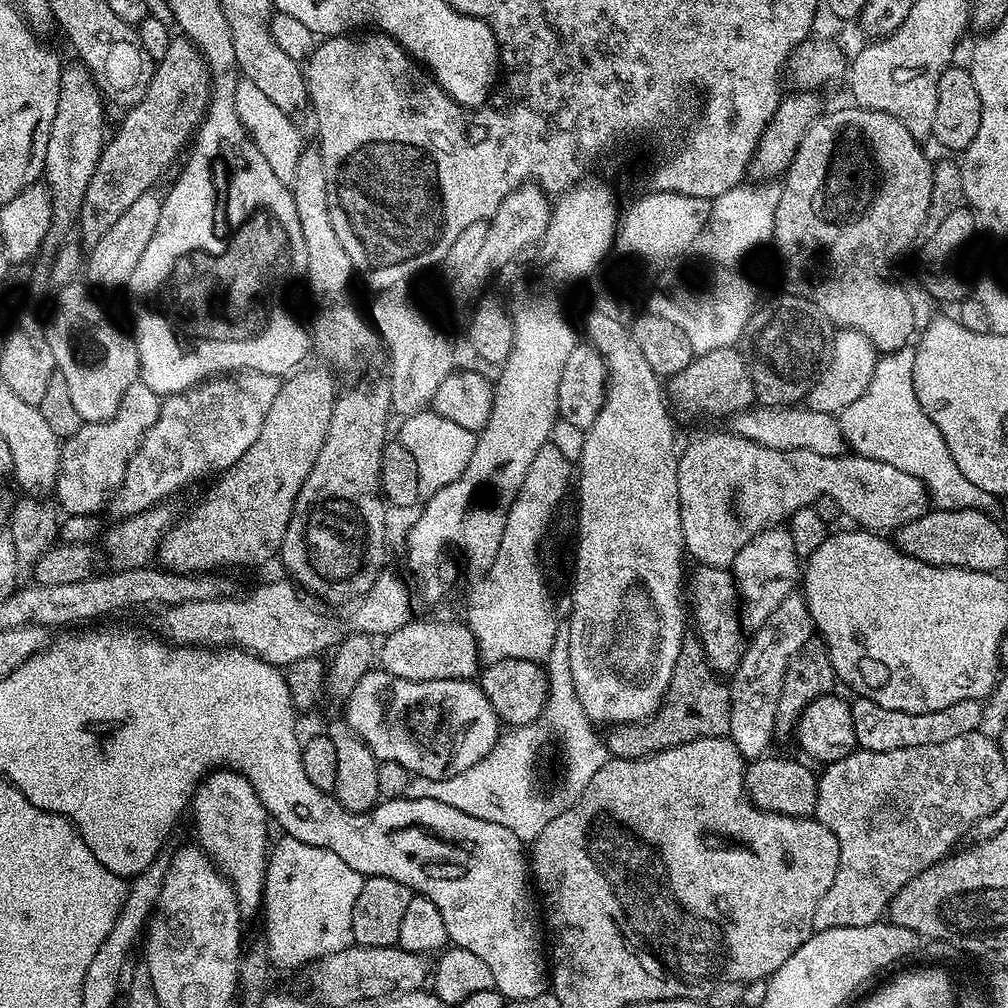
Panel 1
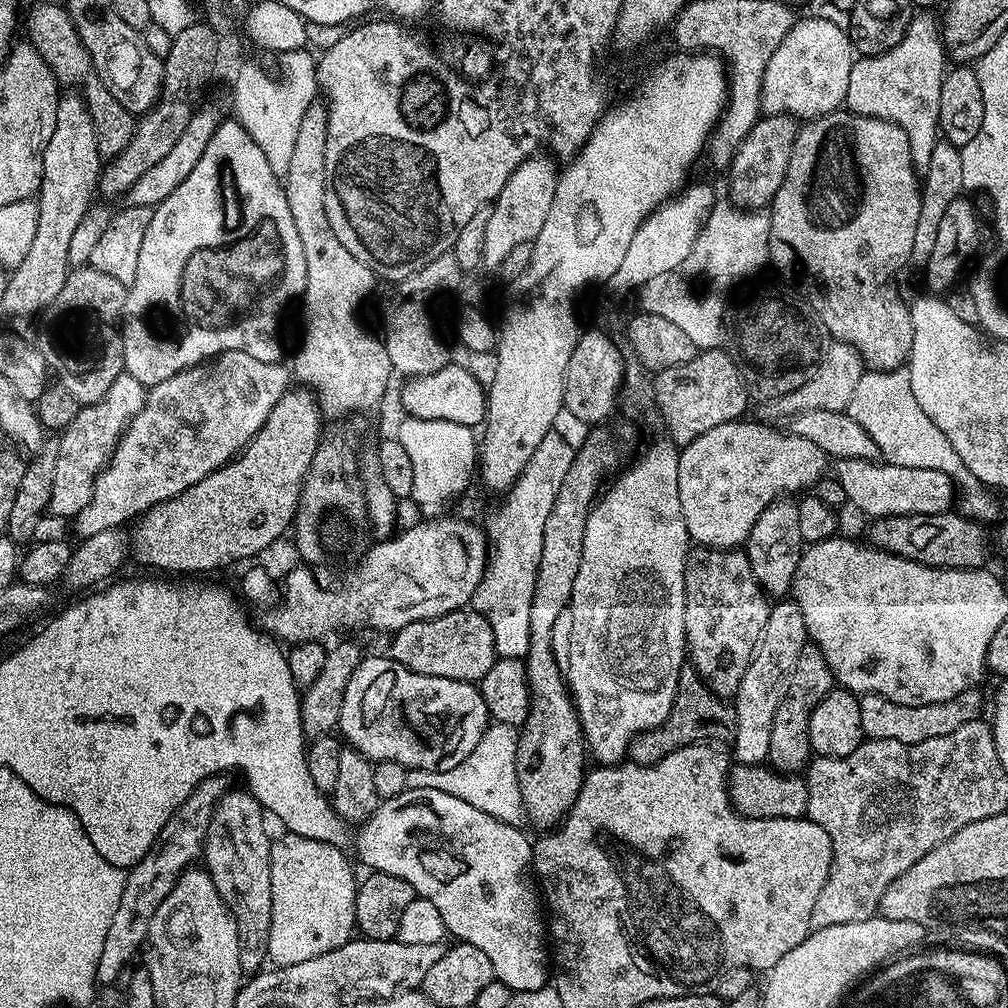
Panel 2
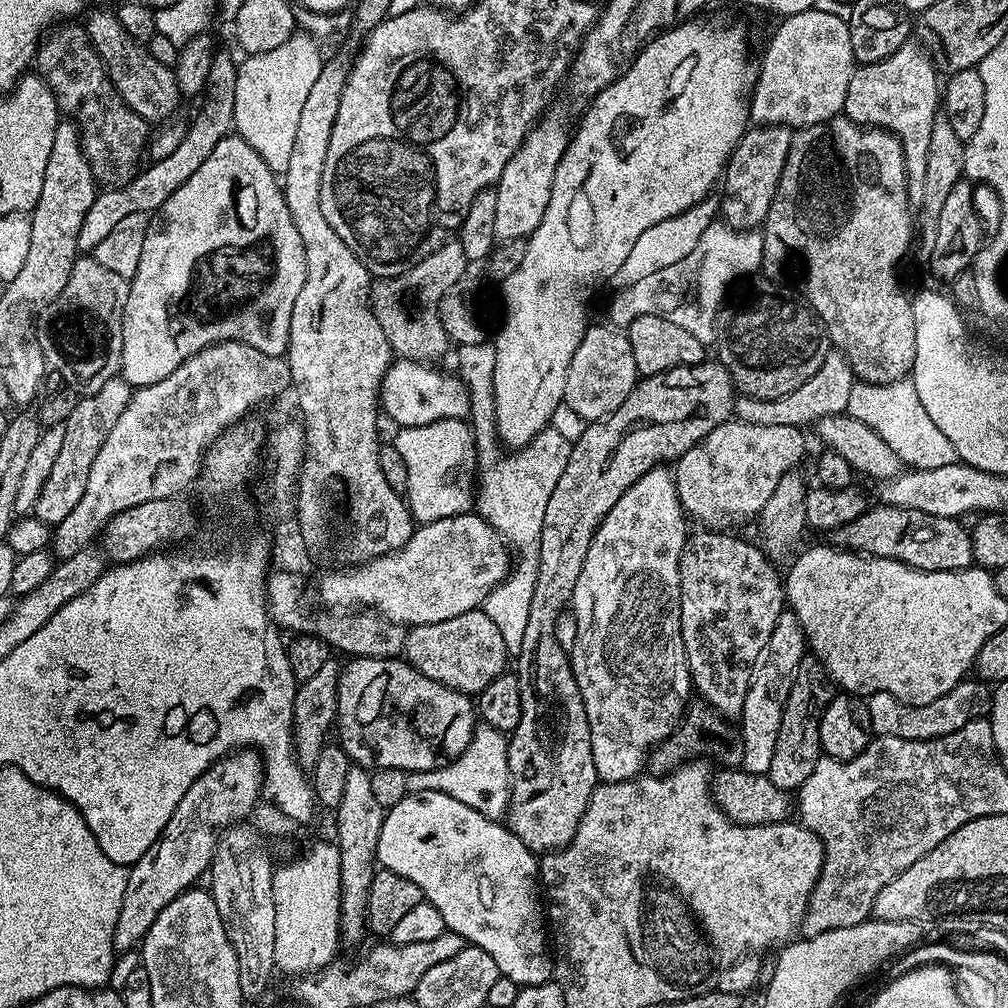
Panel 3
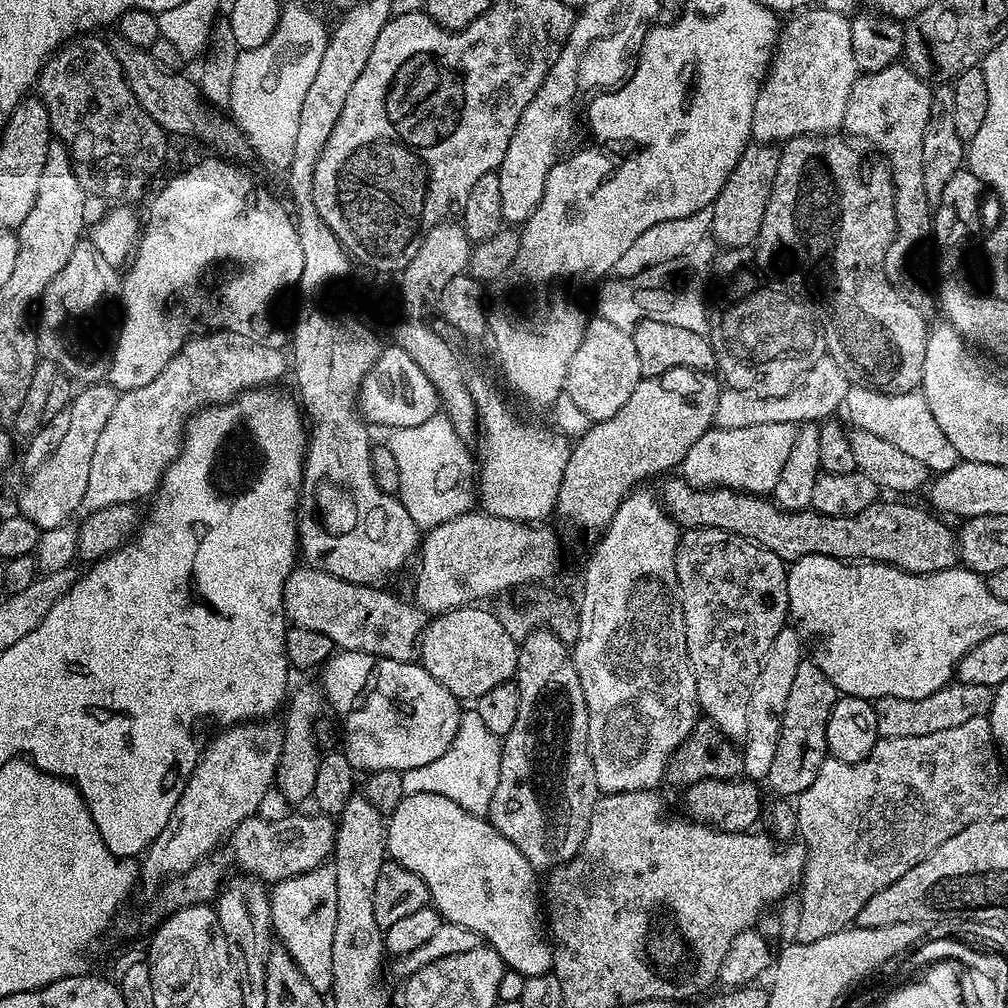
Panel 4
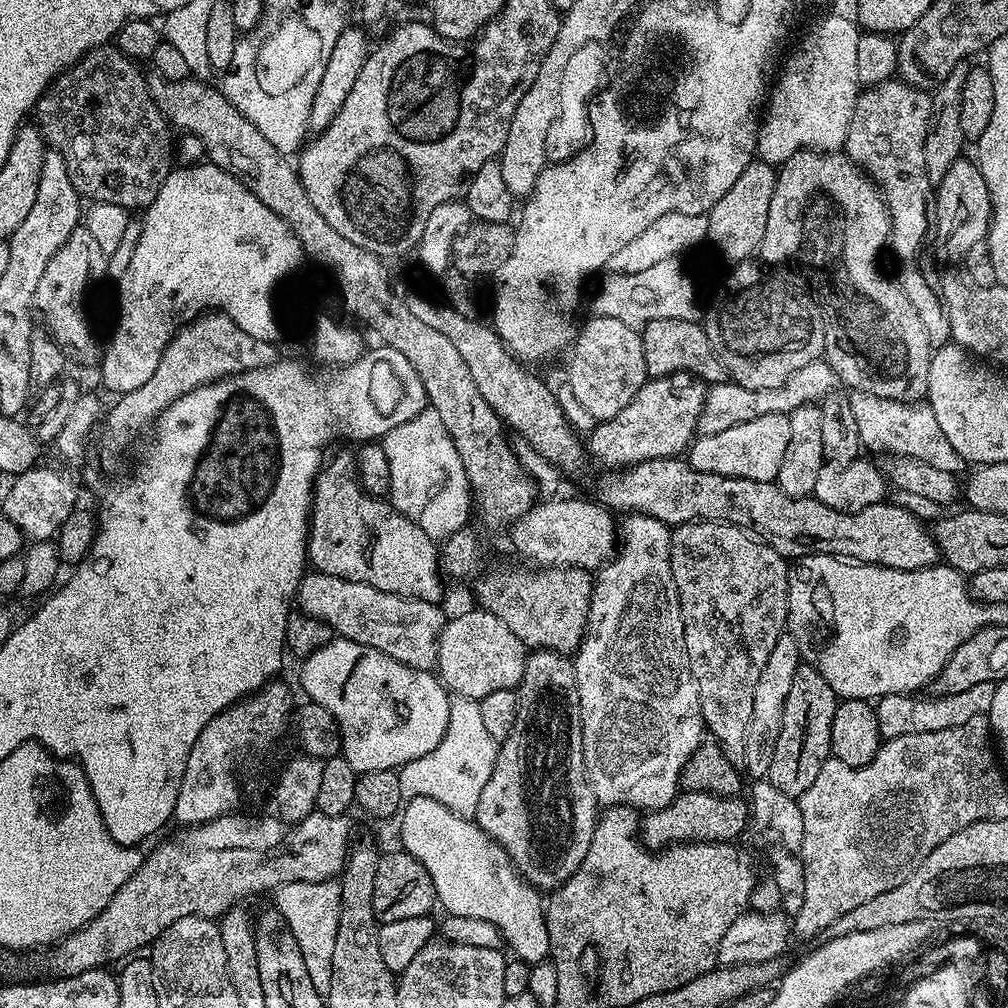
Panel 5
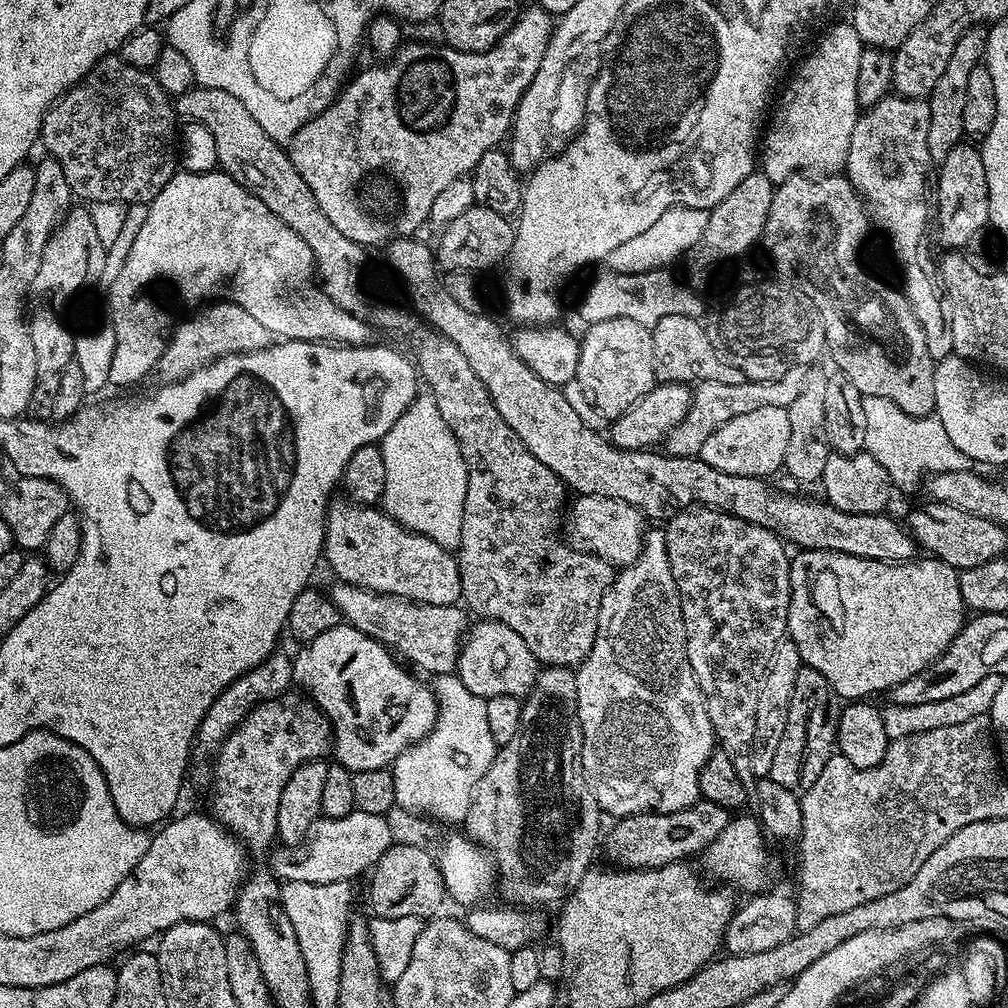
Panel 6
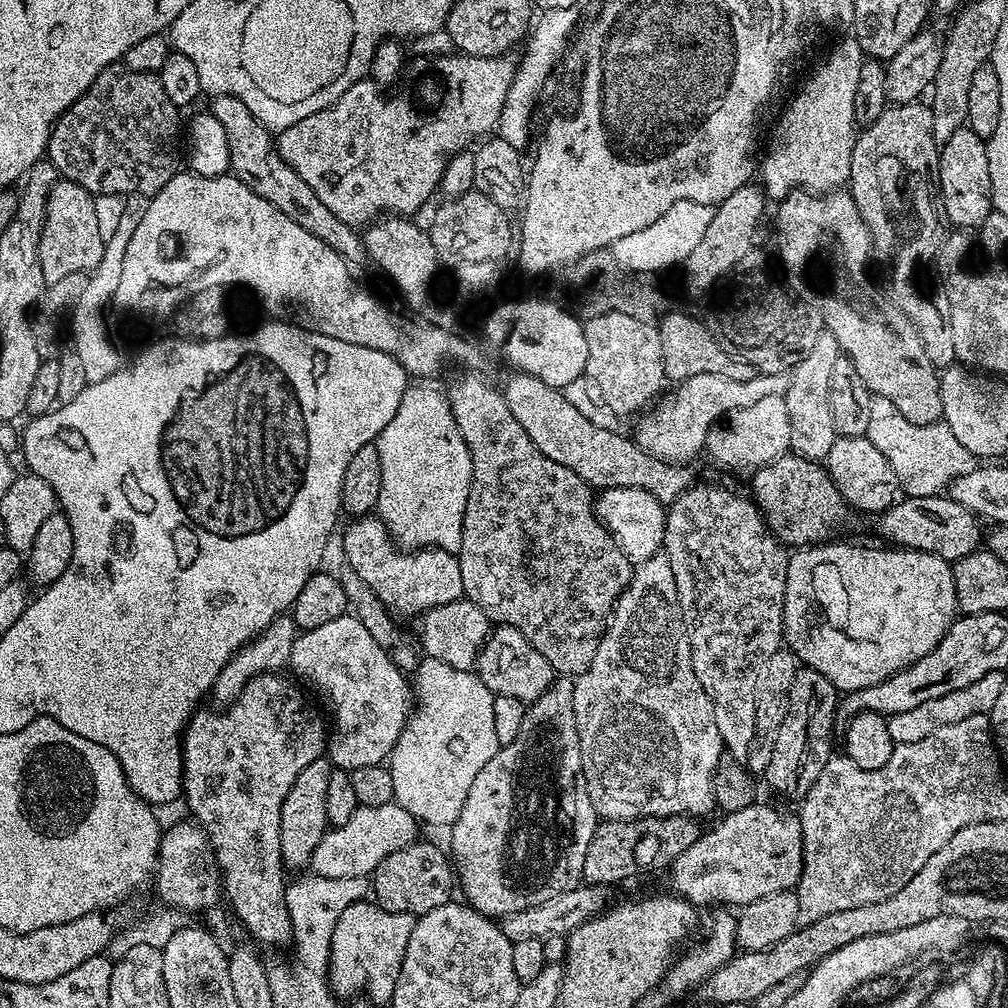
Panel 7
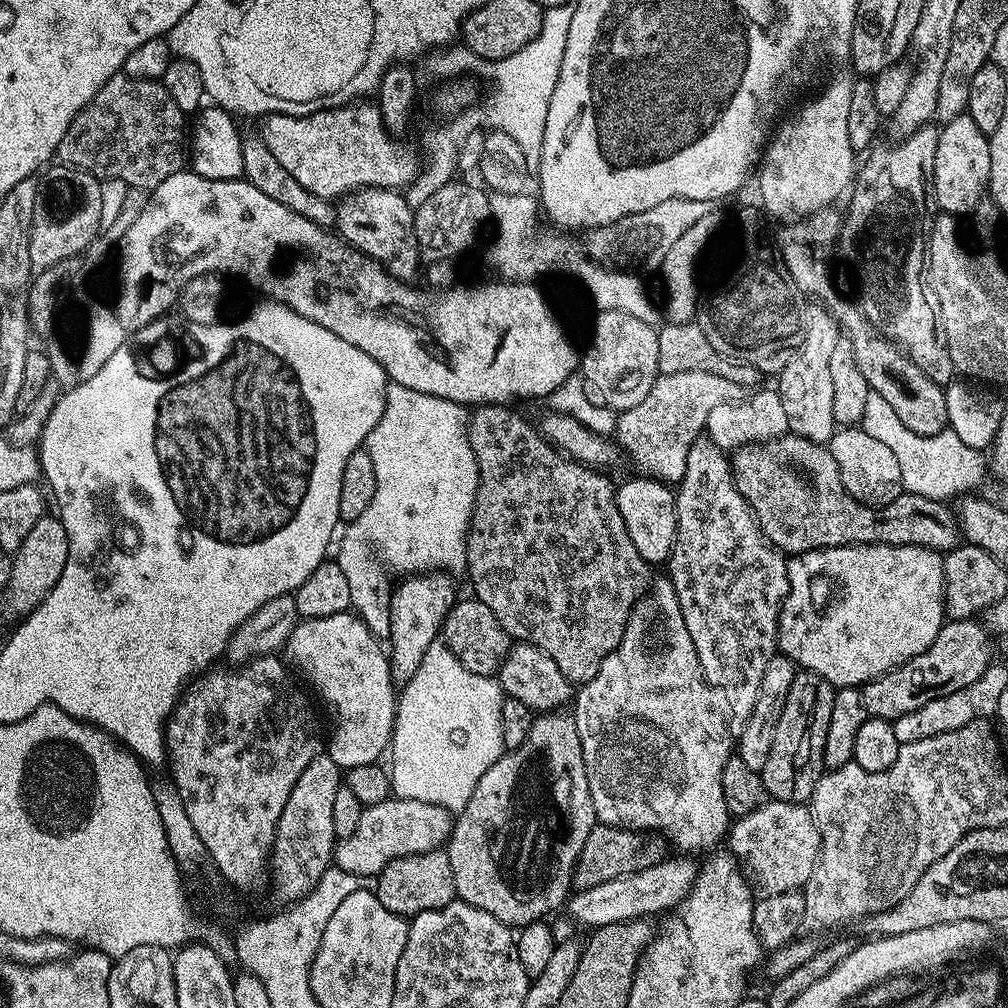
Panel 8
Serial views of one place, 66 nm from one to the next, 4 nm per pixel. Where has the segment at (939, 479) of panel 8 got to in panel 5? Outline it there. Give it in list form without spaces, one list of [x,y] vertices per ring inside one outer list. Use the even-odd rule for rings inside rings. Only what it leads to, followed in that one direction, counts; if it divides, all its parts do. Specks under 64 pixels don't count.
[[[852,392],[848,400],[858,426],[858,438],[867,451],[869,448],[872,452],[921,459],[930,466],[936,466],[938,470],[955,474],[965,471],[966,461],[962,454],[958,454],[958,450],[954,450],[954,446],[950,446],[946,434],[942,434],[942,426],[938,426],[938,418],[934,418],[934,410],[927,402],[903,404],[897,400],[878,398],[865,392]]]

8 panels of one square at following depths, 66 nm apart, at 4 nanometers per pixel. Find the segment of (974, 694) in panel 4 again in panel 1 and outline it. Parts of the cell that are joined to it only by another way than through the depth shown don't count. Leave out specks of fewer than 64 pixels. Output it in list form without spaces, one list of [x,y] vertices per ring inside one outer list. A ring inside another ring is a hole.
[[[856,696],[851,705],[856,743],[866,752],[885,752],[910,746],[934,746],[938,742],[946,742],[949,738],[975,732],[984,723],[984,704],[978,700],[954,702],[954,706],[945,706],[943,710],[922,714],[888,710],[886,706],[878,706],[878,702],[865,696]]]

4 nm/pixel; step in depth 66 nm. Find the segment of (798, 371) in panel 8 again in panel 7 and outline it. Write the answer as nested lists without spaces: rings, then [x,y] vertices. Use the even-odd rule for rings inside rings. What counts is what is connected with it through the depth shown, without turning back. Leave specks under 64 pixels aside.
[[[825,330],[814,342],[810,354],[806,354],[806,358],[802,358],[802,362],[798,362],[796,367],[791,369],[788,391],[783,398],[786,402],[786,414],[790,414],[790,448],[797,456],[806,456],[820,462],[830,454],[830,446],[834,446],[837,433],[830,408],[830,384],[834,362],[839,355],[841,351],[835,338]]]

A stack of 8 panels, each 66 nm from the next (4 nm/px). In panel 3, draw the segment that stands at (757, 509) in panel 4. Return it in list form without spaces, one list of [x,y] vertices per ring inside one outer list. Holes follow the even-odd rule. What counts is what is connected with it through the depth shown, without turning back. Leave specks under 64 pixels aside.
[[[877,503],[875,507],[865,507],[854,522],[846,522],[846,526],[831,533],[831,543],[849,552],[897,560],[923,572],[953,572],[973,567],[972,533],[960,525],[963,523],[959,519],[922,514],[922,510],[906,510],[889,504]]]

